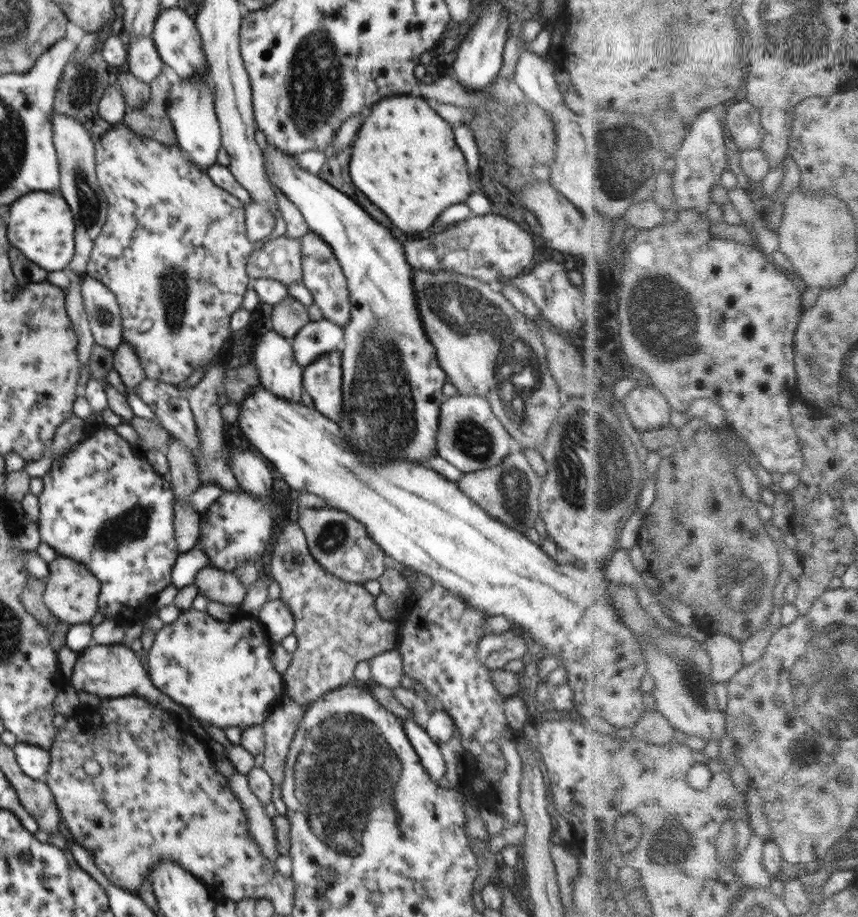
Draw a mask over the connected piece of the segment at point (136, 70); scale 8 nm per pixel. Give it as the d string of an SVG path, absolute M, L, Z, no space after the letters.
M124 35L129 37L127 44L128 72L139 81L150 85L162 73L163 63L154 41L147 36Z

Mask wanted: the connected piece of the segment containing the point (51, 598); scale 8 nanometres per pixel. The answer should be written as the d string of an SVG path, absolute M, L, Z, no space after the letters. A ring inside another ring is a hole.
M58 556L48 563L49 575L45 581L43 601L48 610L56 619L70 626L85 624L92 621L92 618L99 610L97 600L101 592L101 582L84 567L82 563L73 558Z

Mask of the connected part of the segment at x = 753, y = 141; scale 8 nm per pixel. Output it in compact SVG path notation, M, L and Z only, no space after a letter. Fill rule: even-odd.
M750 99L728 105L727 126L741 152L763 148L767 130L761 110Z

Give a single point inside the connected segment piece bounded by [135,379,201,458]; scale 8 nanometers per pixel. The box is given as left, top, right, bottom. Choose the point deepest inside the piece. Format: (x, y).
(170, 407)

